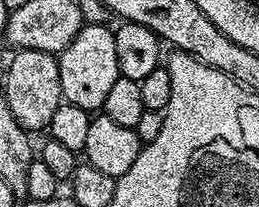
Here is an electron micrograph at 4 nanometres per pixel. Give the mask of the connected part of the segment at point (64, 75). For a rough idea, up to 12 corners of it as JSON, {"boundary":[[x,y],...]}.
{"boundary":[[84,24],[57,56],[63,100],[102,111],[121,76],[115,35]]}

